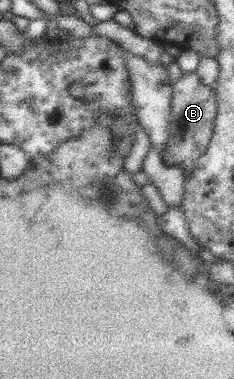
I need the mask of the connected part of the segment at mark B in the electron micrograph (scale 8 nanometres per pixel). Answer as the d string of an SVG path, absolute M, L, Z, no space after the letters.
M196 72L183 73L173 85L168 140L161 150L163 162L167 166L180 166L185 175L190 173L196 166L196 160L206 154L214 133L216 111L216 94L212 87L202 84Z

